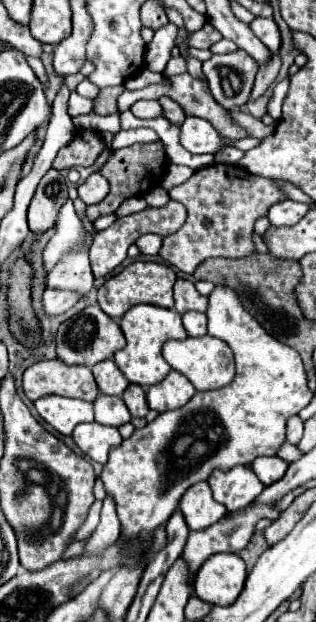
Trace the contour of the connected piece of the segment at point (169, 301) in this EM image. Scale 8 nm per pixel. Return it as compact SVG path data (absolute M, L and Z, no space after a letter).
M133 261L121 273L113 275L99 287L99 293L97 293L99 307L115 321L119 321L125 315L125 311L129 311L133 305L139 305L139 303L151 303L151 305L173 309L175 279L177 275L169 265L151 263L151 261Z

